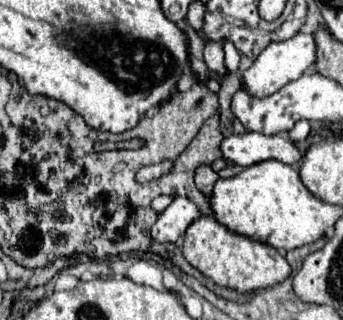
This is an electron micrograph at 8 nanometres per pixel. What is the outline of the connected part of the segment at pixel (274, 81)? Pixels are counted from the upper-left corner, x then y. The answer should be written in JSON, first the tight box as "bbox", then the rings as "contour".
{"bbox":[242,34,316,96],"contour":[[[296,34],[290,40],[284,42],[272,42],[256,60],[254,64],[242,72],[242,84],[244,88],[248,88],[248,92],[252,92],[252,96],[270,96],[272,92],[280,90],[282,86],[286,86],[292,80],[298,80],[304,70],[316,60],[316,42],[314,42],[314,34]]]}

